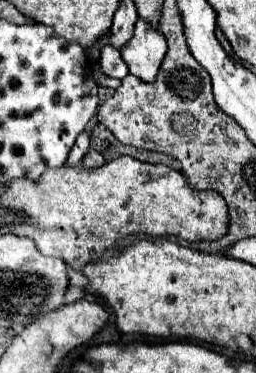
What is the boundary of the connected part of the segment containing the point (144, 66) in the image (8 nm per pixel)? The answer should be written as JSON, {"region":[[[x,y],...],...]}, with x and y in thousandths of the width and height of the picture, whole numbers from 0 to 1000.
{"region":[[[543,48],[520,102],[488,129],[473,129],[473,150],[504,182],[504,198],[535,204],[559,220],[605,220],[645,145],[652,113],[637,91]]]}

